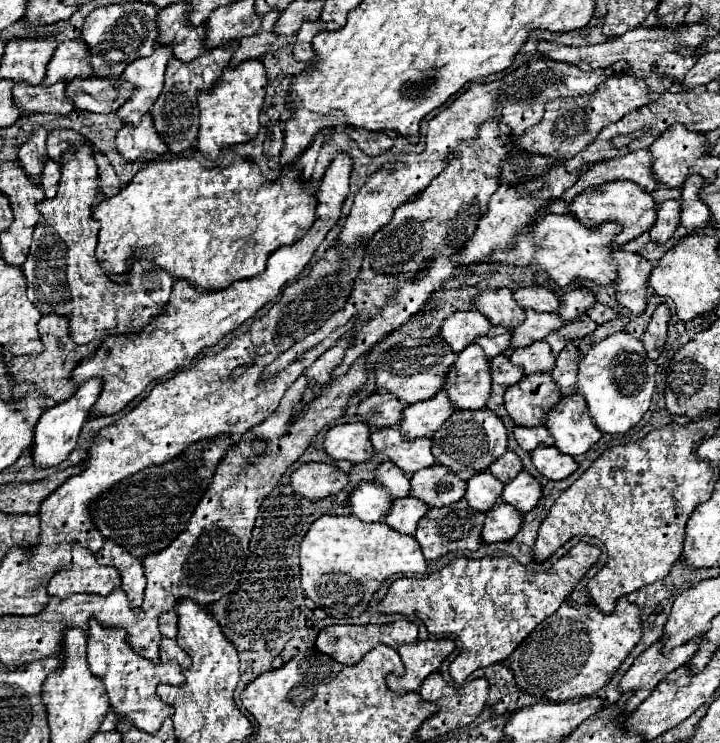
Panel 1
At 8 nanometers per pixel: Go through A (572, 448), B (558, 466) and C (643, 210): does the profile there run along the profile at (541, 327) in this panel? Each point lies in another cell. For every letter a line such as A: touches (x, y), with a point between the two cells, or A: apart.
A: apart
B: apart
C: apart

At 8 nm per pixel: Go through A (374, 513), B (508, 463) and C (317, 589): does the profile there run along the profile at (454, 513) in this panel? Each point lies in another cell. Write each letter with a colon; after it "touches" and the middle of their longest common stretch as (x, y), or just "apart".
A: apart
B: apart
C: touches (420, 547)

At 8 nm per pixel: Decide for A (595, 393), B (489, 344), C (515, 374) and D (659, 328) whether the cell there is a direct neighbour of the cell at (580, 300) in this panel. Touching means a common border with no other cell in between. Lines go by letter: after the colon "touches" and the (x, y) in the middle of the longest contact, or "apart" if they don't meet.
A: apart
B: apart
C: apart
D: apart

